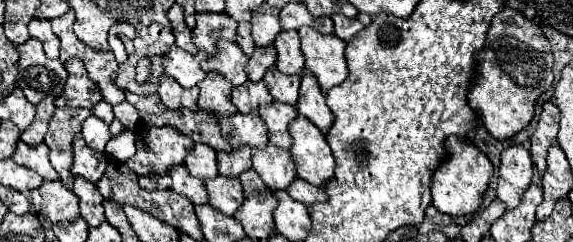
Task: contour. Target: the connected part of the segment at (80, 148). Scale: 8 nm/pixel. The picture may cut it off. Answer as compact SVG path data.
M76 135L76 139L74 139L74 165L70 169L72 175L80 175L90 183L98 183L106 165L108 165L106 153L92 151L84 143L82 135Z

